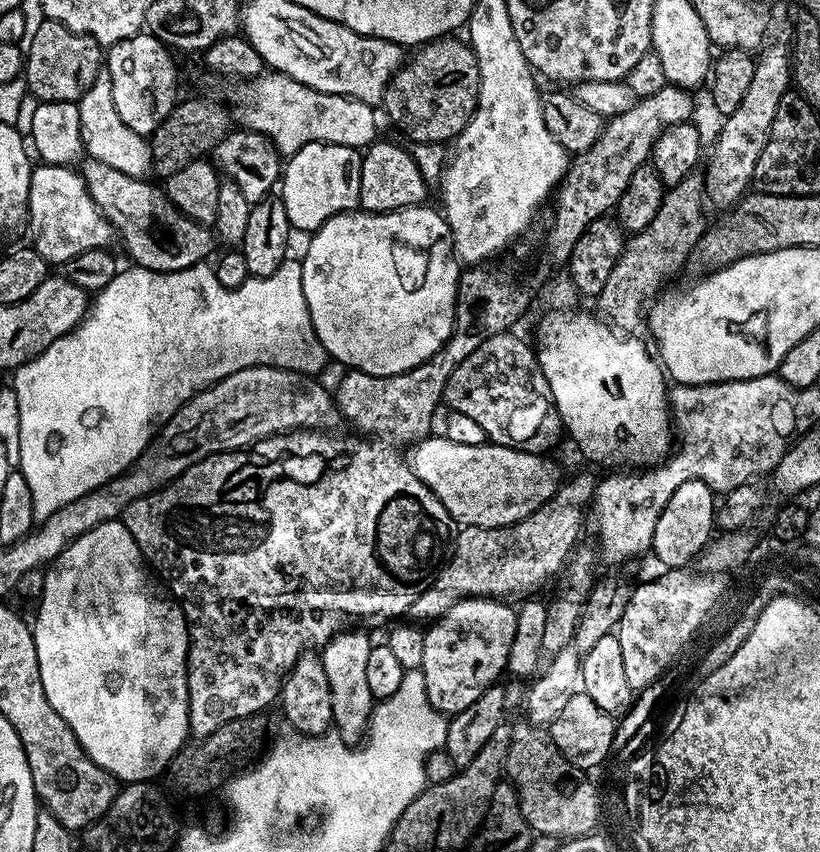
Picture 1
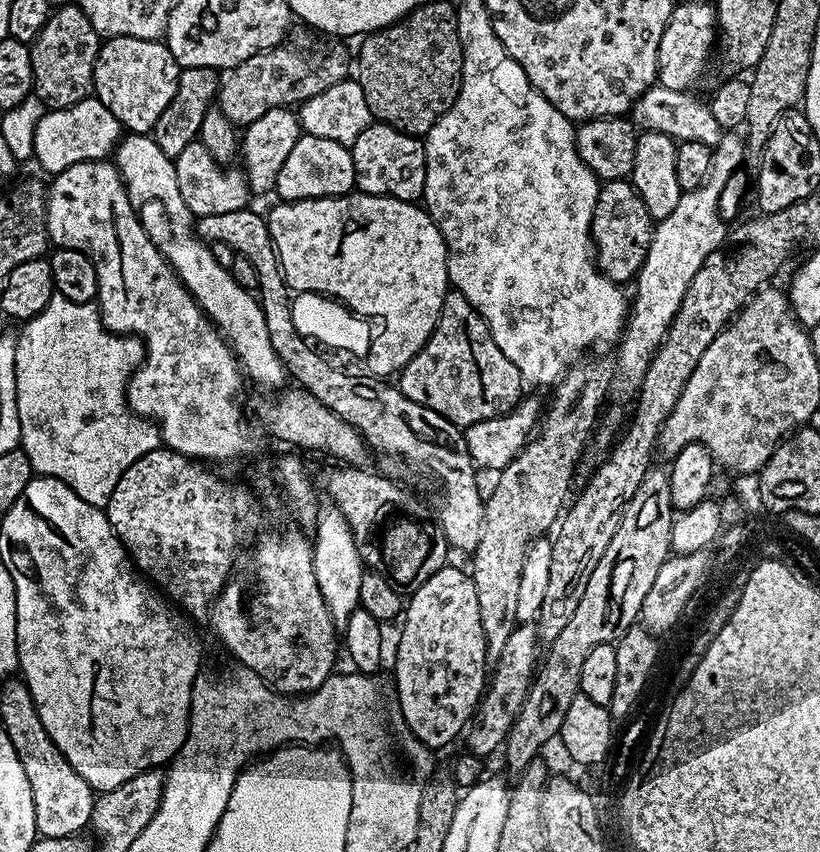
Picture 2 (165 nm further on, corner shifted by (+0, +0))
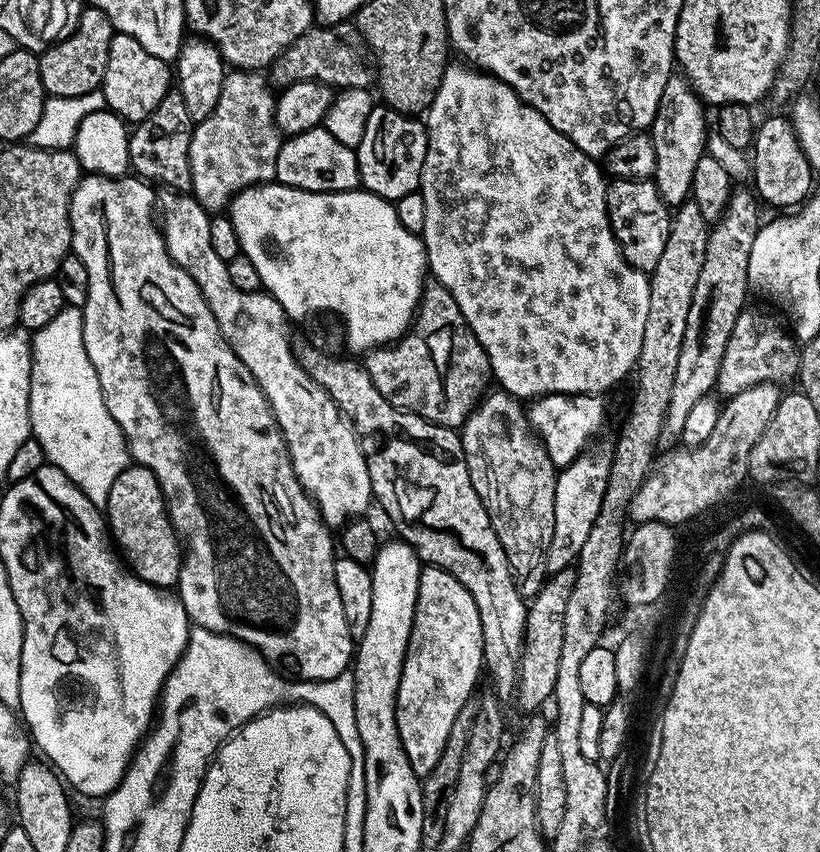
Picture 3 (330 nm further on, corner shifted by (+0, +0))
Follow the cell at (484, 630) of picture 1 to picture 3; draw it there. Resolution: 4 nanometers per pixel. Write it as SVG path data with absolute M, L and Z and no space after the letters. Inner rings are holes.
M425 567L420 573L420 585L416 591L414 626L410 630L410 642L396 695L398 738L402 740L402 750L406 750L406 758L410 760L410 766L416 771L417 776L426 777L430 774L430 770L434 770L442 754L442 746L446 746L446 737L450 735L450 726L454 723L454 717L468 700L473 699L477 691L476 679L479 678L480 672L482 676L483 668L482 622L478 614L478 606L474 606L474 598L470 598L470 590L466 590L466 586L462 586L462 582L458 582L458 578L454 578L446 570Z

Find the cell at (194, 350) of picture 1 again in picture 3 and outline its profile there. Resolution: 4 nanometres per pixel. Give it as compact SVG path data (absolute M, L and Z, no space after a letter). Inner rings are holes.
M65 306L48 325L42 326L31 337L32 369L29 386L29 422L31 435L42 446L47 463L54 465L70 482L76 484L78 490L90 503L98 509L108 507L110 486L114 486L114 478L122 474L122 470L130 467L128 443L110 410L106 410L106 398L102 398L102 386L98 382L98 374L94 370L94 362L90 362L90 354L86 354L84 341L84 313L81 309Z

